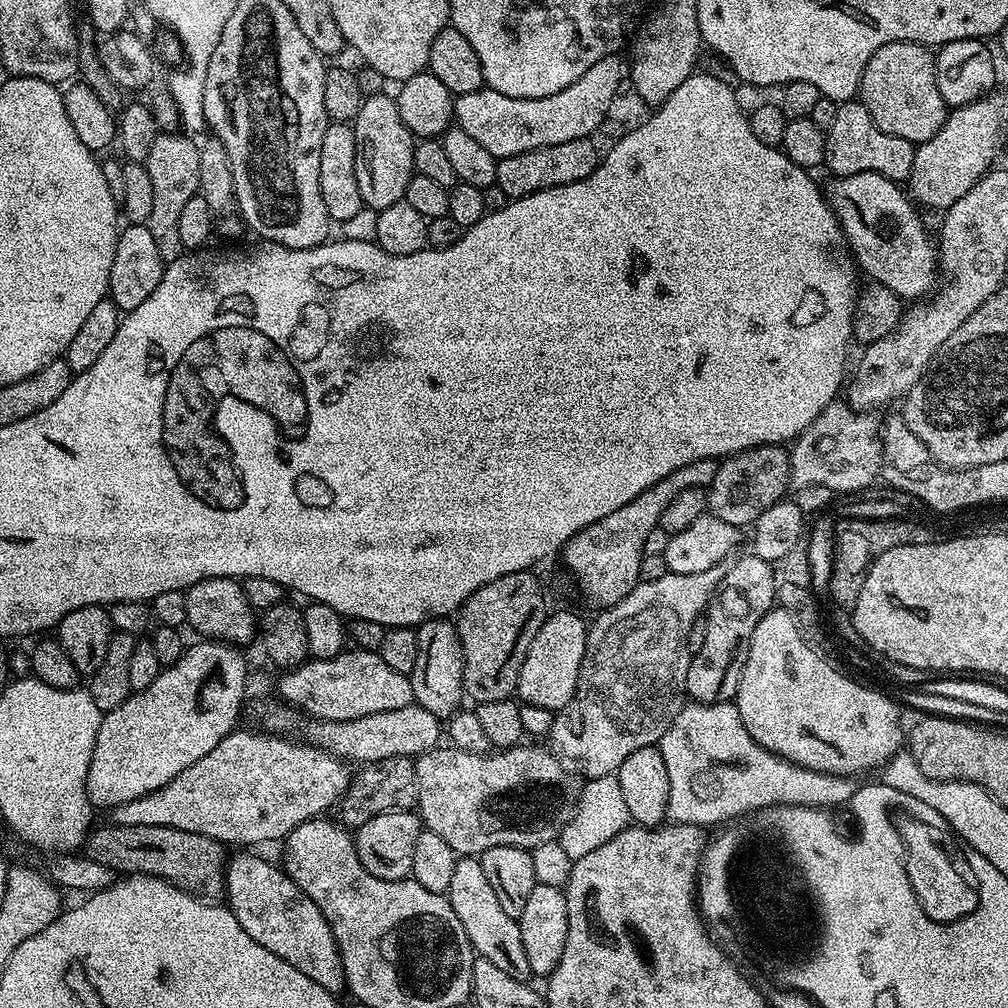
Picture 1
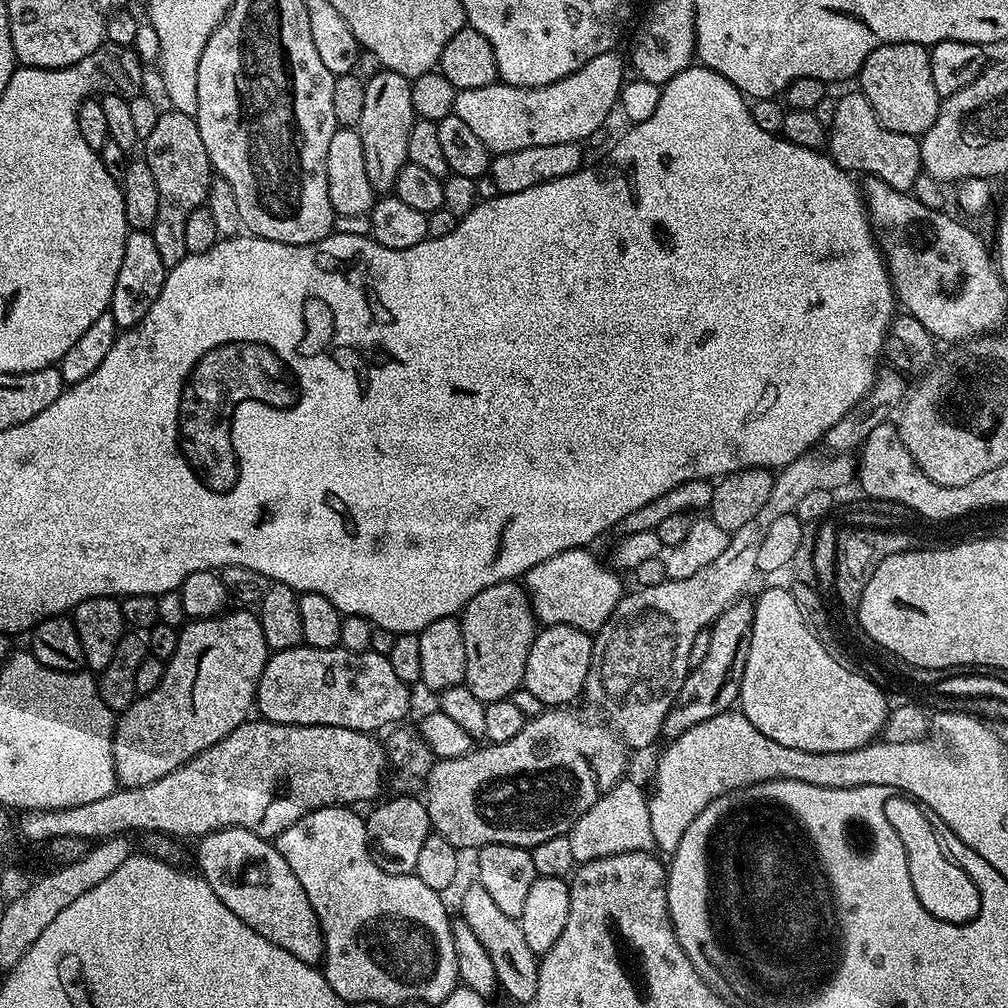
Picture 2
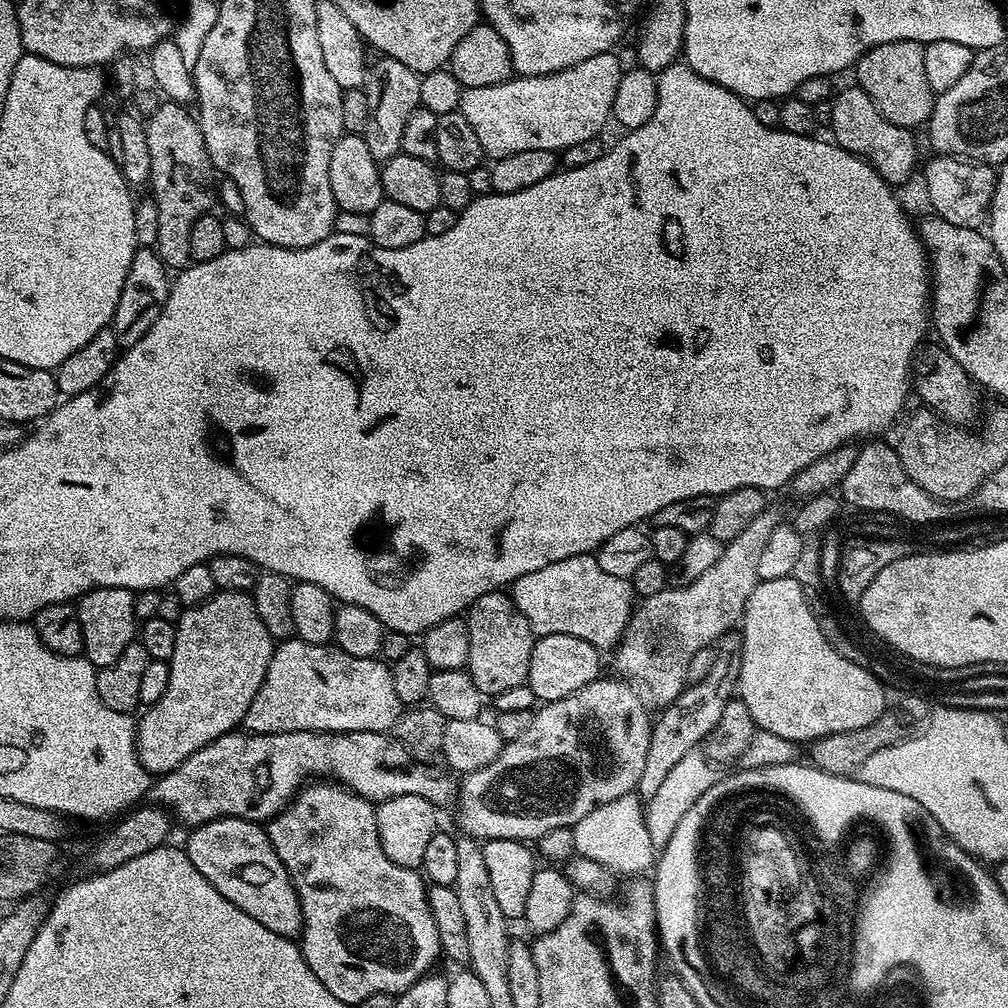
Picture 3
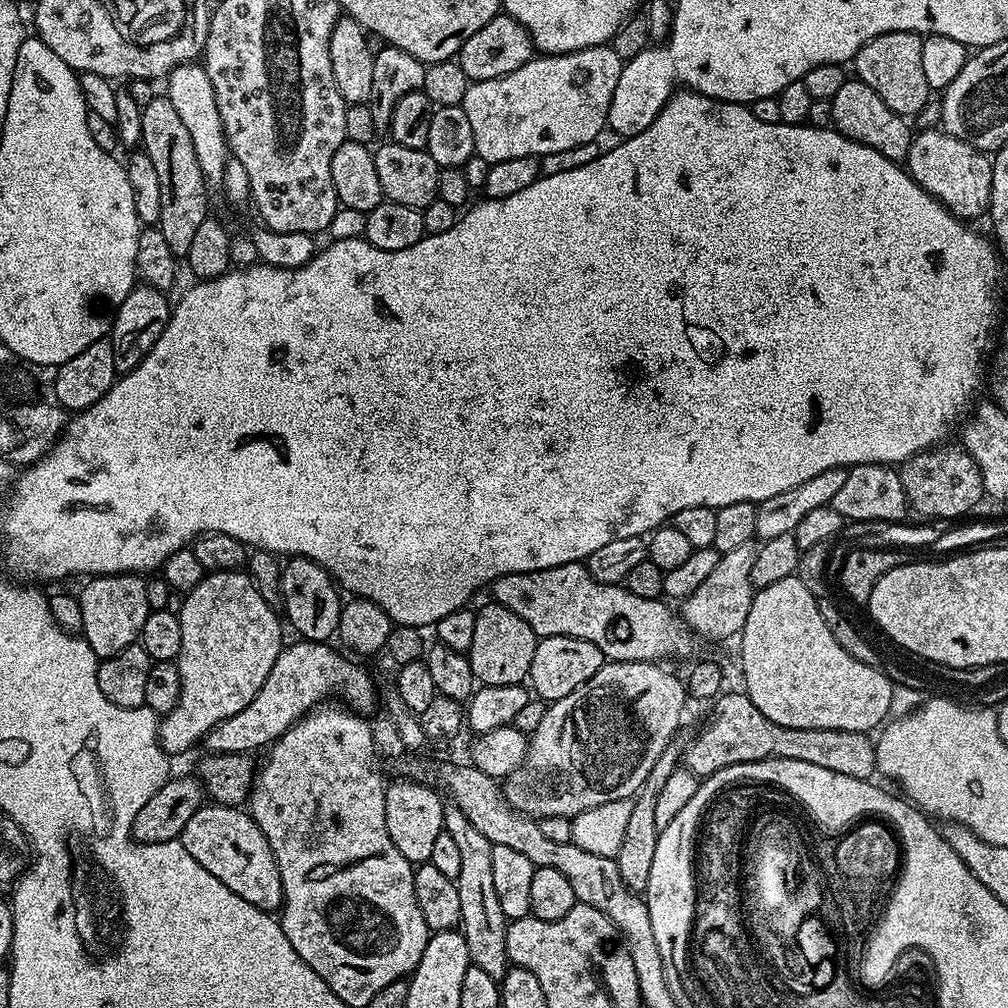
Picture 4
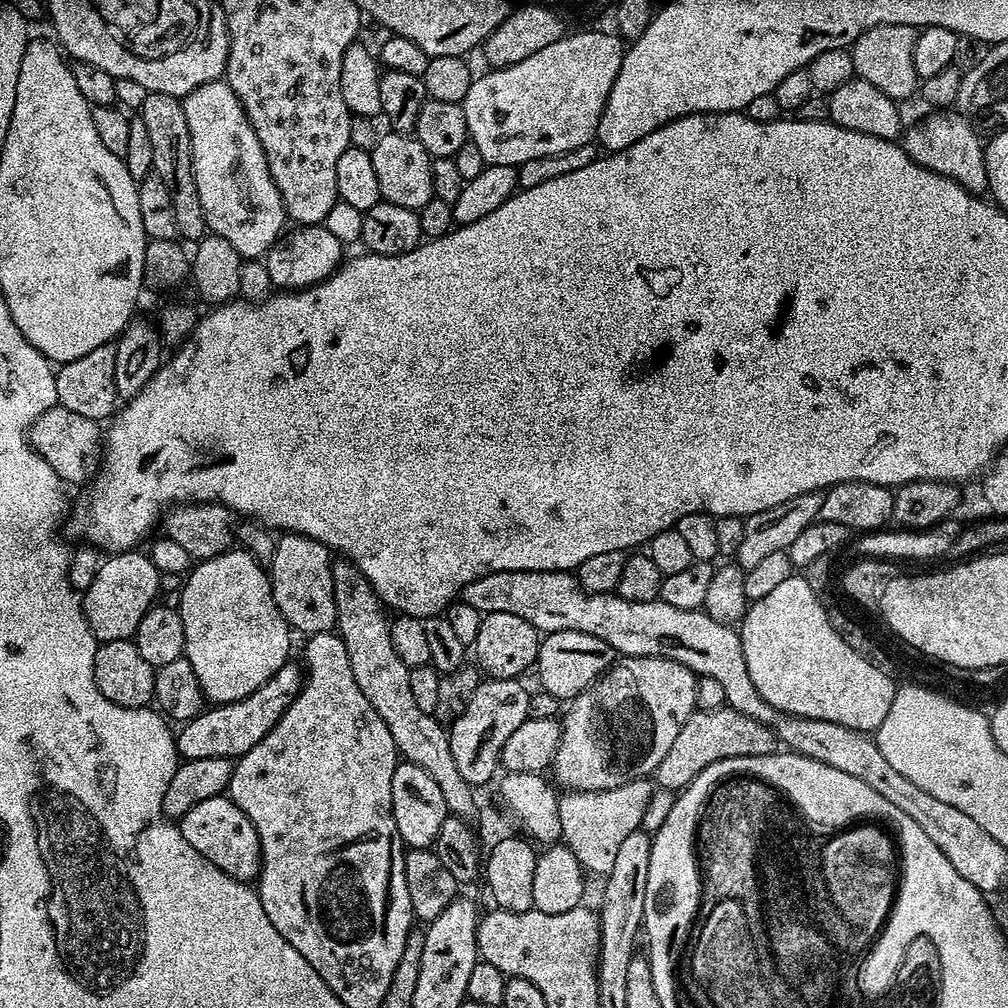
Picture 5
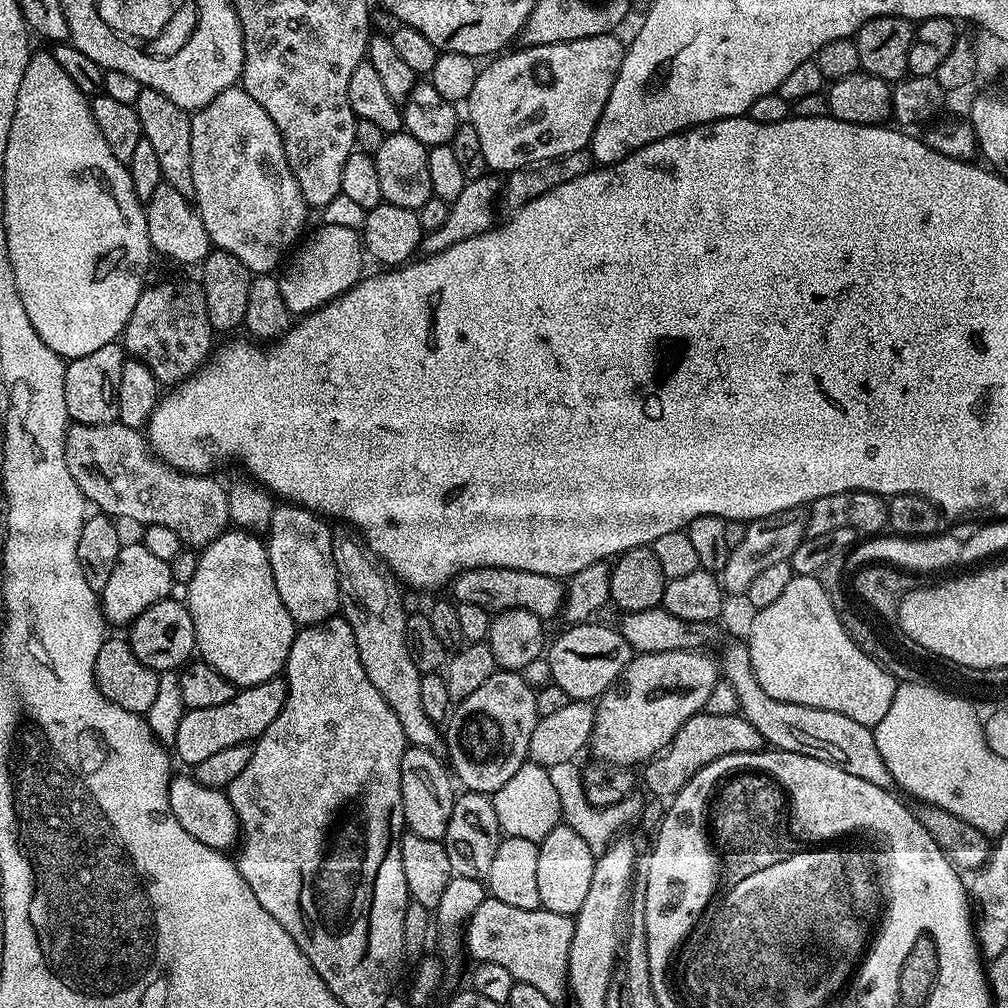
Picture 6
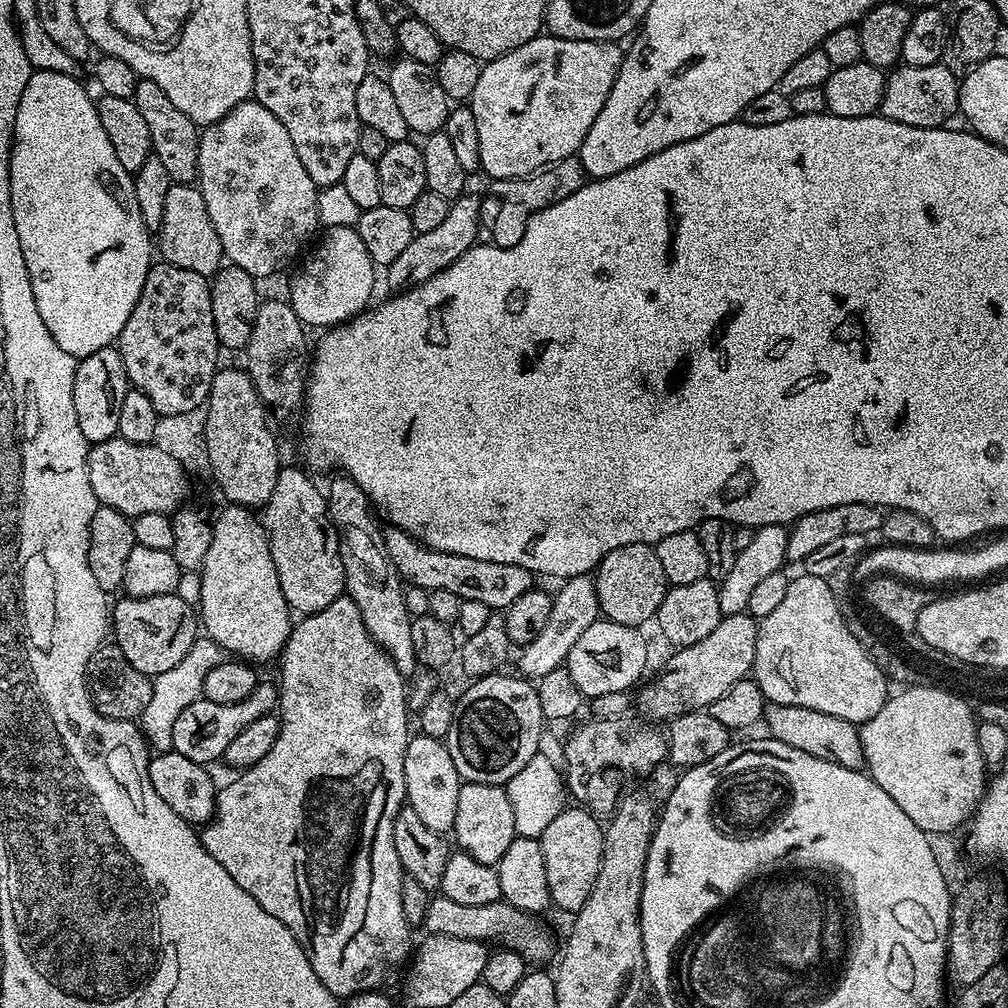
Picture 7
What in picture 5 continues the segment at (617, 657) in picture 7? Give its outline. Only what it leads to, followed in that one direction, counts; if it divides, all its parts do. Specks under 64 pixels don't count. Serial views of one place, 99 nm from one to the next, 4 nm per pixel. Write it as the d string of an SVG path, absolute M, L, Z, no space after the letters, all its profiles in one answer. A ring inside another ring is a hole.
M562 630L561 632L549 632L541 639L538 658L534 665L534 672L540 675L539 687L543 691L554 694L562 702L571 702L576 695L587 688L609 668L614 662L614 653L602 638L594 638L594 634L582 634L578 630Z

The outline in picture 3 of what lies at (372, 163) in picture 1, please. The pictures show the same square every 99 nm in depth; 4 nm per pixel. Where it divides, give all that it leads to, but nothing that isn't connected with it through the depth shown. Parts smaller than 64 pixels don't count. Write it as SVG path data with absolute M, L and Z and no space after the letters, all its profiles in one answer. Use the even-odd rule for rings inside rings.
M381 58L377 64L371 65L366 85L370 122L366 122L366 130L362 135L376 161L389 160L391 156L397 156L401 152L406 118L410 118L412 111L420 107L420 77L421 73L410 70L410 66L397 60Z

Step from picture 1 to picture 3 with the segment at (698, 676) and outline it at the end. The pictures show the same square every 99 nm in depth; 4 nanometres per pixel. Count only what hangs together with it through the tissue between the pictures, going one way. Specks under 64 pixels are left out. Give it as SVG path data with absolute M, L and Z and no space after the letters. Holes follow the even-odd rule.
M733 630L725 632L718 641L714 667L702 682L688 684L682 695L663 709L661 716L655 717L650 736L650 750L646 750L646 766L642 778L638 778L636 792L641 800L647 802L654 798L662 782L686 758L686 754L697 751L705 743L726 709L728 700L733 699L740 678L740 651L744 645L743 635Z

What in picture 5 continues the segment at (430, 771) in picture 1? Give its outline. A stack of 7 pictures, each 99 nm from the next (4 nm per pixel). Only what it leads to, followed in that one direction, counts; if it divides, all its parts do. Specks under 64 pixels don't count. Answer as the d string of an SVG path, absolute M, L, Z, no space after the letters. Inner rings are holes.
M620 656L586 691L580 692L567 705L560 726L560 745L550 767L551 779L557 785L560 783L564 790L601 792L626 786L631 780L651 777L674 746L674 738L683 724L697 711L697 679L695 672L670 658Z

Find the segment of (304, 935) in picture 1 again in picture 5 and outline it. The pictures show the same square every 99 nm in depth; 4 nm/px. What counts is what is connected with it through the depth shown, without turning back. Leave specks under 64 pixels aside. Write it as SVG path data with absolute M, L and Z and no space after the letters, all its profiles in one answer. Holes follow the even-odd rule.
M227 795L206 798L198 806L190 806L184 816L179 817L178 827L182 838L202 854L218 870L230 874L236 880L252 882L260 875L260 839L246 814Z

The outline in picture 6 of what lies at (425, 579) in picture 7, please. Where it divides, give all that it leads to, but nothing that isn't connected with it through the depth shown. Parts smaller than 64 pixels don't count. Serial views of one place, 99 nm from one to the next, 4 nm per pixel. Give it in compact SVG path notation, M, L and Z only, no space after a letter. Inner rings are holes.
M467 568L451 581L451 595L459 602L474 602L493 614L511 608L530 610L530 614L549 618L564 607L565 585L557 577L534 574L530 570L510 570L509 568Z

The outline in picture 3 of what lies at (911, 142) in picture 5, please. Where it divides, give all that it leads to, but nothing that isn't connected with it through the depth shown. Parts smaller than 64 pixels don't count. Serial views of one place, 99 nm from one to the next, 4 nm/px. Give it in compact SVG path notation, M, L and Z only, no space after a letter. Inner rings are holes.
M935 155L926 166L924 180L926 192L937 215L954 226L974 229L983 227L992 207L996 189L996 172L991 165L974 163L966 158Z

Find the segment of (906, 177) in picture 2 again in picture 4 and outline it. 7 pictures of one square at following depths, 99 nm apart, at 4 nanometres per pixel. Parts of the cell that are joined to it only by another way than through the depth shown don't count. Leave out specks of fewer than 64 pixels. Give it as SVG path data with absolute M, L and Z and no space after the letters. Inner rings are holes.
M848 78L842 88L834 94L832 100L832 123L837 132L854 142L862 142L862 146L870 146L878 150L878 154L886 154L886 158L897 162L908 159L914 128L905 117L894 114L866 82L858 78Z

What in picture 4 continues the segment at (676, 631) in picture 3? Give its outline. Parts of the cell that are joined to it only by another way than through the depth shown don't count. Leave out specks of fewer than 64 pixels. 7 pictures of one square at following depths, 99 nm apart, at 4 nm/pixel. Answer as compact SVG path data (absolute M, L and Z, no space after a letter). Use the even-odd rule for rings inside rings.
M752 544L738 546L738 550L730 550L721 555L714 571L682 602L682 619L697 637L705 636L708 640L724 640L727 636L735 637L743 632L746 614L750 614L750 606L754 589L750 582L750 570L754 566L756 548Z

